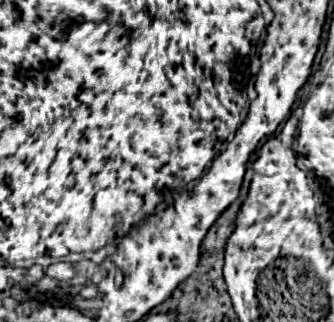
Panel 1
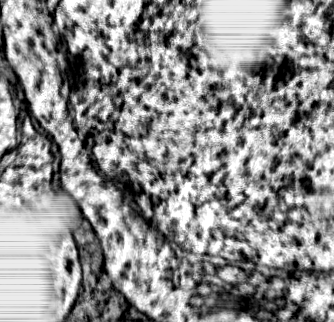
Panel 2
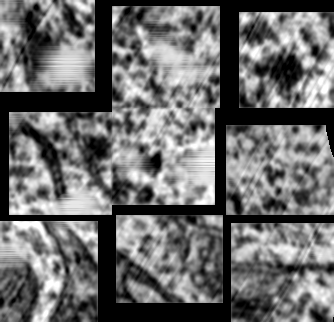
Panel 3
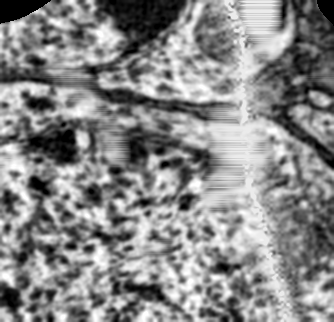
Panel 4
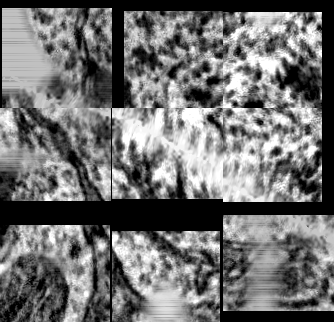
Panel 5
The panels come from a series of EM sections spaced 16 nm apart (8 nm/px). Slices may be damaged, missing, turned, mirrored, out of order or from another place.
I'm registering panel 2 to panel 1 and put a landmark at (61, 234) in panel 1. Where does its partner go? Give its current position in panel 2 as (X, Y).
(225, 237)

